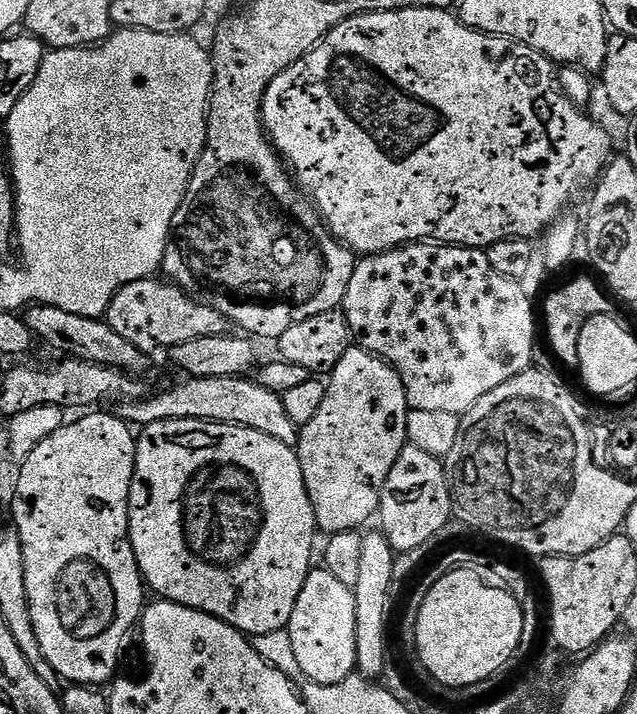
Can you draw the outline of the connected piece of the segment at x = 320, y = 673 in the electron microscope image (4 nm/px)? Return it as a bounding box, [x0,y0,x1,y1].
[286,566,357,684]

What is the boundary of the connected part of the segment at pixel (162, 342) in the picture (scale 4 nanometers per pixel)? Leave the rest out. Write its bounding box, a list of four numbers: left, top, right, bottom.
[106,278,226,353]

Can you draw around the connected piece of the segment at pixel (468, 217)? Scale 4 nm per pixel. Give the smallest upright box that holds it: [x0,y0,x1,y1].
[260,8,613,256]

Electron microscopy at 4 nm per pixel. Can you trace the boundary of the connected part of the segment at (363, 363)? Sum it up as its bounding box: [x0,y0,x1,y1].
[294,346,409,533]

